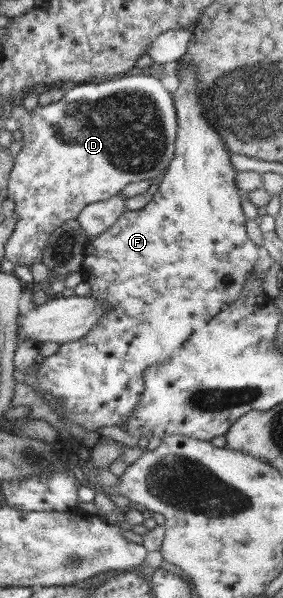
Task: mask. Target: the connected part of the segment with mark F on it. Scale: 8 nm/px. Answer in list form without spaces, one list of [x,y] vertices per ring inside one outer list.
[[[175,69],[175,76],[178,80],[174,98],[174,108],[176,111],[176,140],[174,141],[174,156],[169,162],[167,169],[164,171],[163,180],[159,182],[156,193],[151,197],[151,201],[147,203],[143,208],[135,211],[123,211],[117,220],[107,228],[104,232],[101,232],[98,236],[89,239],[84,245],[83,260],[81,263],[80,275],[82,280],[89,284],[89,293],[86,294],[87,298],[93,298],[93,300],[99,300],[105,304],[105,311],[103,316],[97,319],[97,323],[85,333],[85,336],[81,339],[69,341],[64,345],[58,345],[58,349],[55,353],[41,359],[36,364],[35,375],[37,392],[45,392],[45,394],[51,394],[54,396],[51,402],[55,402],[61,406],[61,412],[63,412],[63,418],[69,422],[69,424],[75,424],[80,426],[83,430],[91,430],[93,432],[99,431],[99,428],[107,428],[107,426],[122,426],[123,422],[130,418],[131,412],[133,412],[133,406],[137,404],[137,400],[141,398],[141,392],[143,392],[143,380],[142,375],[145,368],[153,366],[153,364],[159,364],[159,362],[165,362],[173,356],[175,350],[179,350],[179,346],[191,336],[191,330],[195,327],[199,327],[209,318],[213,318],[213,315],[219,312],[219,308],[225,304],[231,304],[233,300],[241,296],[243,284],[247,280],[247,276],[252,274],[253,266],[257,260],[258,249],[247,238],[245,232],[246,218],[241,212],[241,205],[239,205],[239,190],[235,187],[235,174],[236,171],[232,169],[229,162],[230,153],[225,149],[222,141],[218,138],[218,135],[210,128],[210,125],[202,118],[201,106],[199,105],[196,90],[197,90],[197,74],[191,72],[191,70]]]

